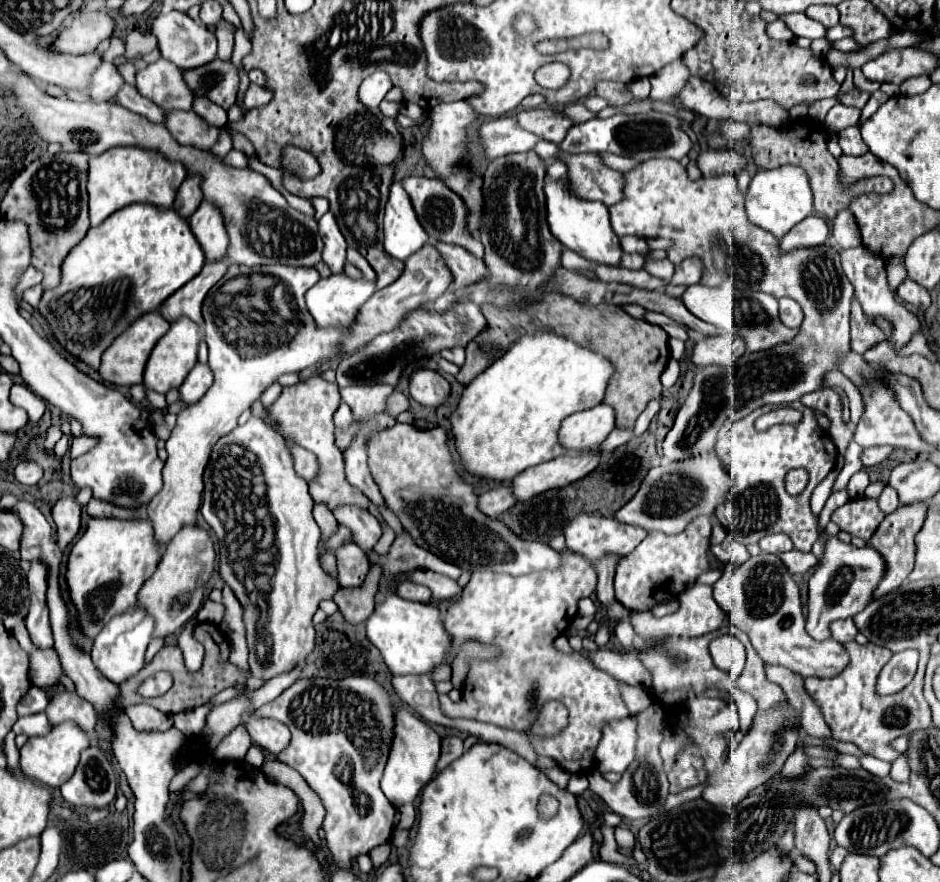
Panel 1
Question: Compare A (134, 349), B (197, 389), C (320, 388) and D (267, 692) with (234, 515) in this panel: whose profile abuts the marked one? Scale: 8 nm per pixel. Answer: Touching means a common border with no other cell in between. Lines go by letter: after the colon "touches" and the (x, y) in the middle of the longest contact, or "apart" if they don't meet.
A: apart
B: apart
C: touches (278, 433)
D: touches (285, 672)

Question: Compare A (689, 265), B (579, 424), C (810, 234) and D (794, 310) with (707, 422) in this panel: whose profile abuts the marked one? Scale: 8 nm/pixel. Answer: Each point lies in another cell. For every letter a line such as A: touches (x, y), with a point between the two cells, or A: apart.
A: touches (700, 262)
B: apart
C: touches (799, 248)
D: touches (800, 306)

